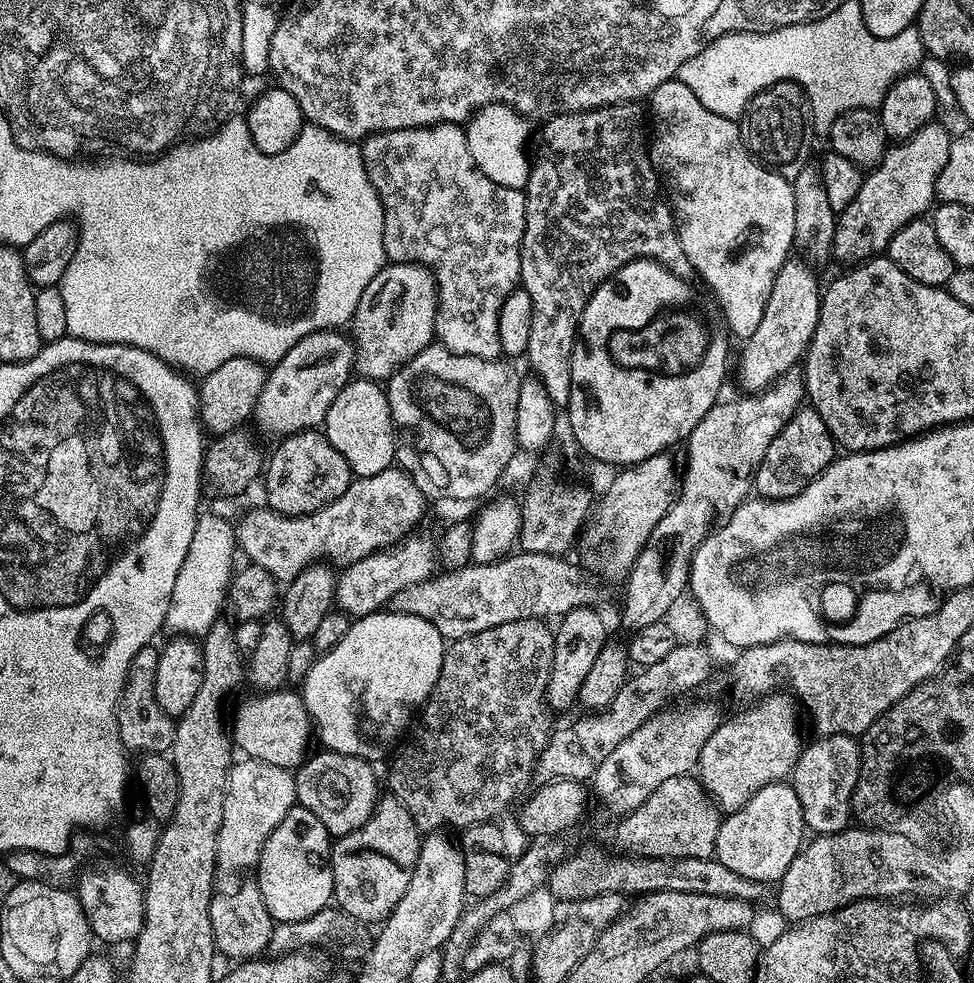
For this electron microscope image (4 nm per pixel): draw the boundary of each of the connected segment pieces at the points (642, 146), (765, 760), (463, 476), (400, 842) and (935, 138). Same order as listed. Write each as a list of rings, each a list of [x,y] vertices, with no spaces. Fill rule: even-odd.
[[[636,102],[607,104],[604,108],[592,108],[589,112],[567,112],[564,116],[551,117],[545,123],[548,125],[544,128],[544,141],[541,142],[540,149],[534,152],[534,159],[528,169],[528,187],[524,198],[524,237],[520,243],[520,284],[526,290],[526,294],[530,294],[530,302],[534,302],[534,310],[530,322],[530,342],[528,343],[526,361],[528,360],[533,367],[531,369],[534,374],[548,388],[552,403],[557,406],[563,405],[570,394],[570,362],[580,331],[580,319],[594,294],[594,290],[603,280],[610,279],[619,268],[626,266],[631,260],[653,260],[683,280],[691,281],[694,276],[690,266],[690,258],[686,258],[686,254],[682,250],[682,242],[673,209],[666,203],[665,197],[664,200],[660,197],[662,184],[658,179],[656,169],[652,166],[650,136],[646,131],[646,112],[645,109],[643,112],[640,107],[641,105]]]
[[[776,690],[752,703],[756,704],[745,712],[729,720],[728,717],[721,719],[718,730],[702,746],[698,779],[724,814],[742,810],[758,790],[787,781],[800,757],[802,739],[797,701],[787,691]]]
[[[439,342],[428,345],[426,350],[422,350],[410,362],[406,362],[401,368],[388,377],[386,381],[386,391],[390,402],[390,414],[392,422],[396,425],[398,433],[398,443],[396,445],[396,460],[399,467],[411,476],[412,480],[423,490],[425,497],[441,496],[444,500],[476,500],[479,496],[487,497],[492,487],[500,480],[500,475],[508,468],[508,463],[512,460],[512,455],[518,452],[516,442],[516,411],[518,410],[518,390],[520,389],[521,377],[516,376],[516,372],[510,365],[504,364],[503,359],[483,360],[473,356],[459,356],[450,350],[446,350]]]
[[[381,795],[372,817],[361,828],[339,837],[332,845],[332,895],[340,911],[368,926],[376,926],[387,920],[410,884],[421,841],[422,833],[414,826],[410,810],[406,810],[396,796]]]
[[[933,122],[922,126],[916,136],[885,151],[880,163],[861,179],[854,202],[850,202],[850,206],[846,206],[846,210],[839,212],[836,217],[836,233],[832,243],[832,256],[835,259],[845,260],[848,266],[855,266],[881,255],[887,249],[890,238],[894,238],[894,234],[898,234],[902,226],[906,226],[911,220],[921,219],[933,207],[938,174],[942,174],[942,166],[946,166],[946,158],[950,158],[952,138],[951,131],[947,132],[939,122]]]

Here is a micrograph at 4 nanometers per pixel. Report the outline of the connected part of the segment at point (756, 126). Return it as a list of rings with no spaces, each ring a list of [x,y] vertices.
[[[780,80],[777,84],[771,84],[768,88],[763,88],[744,108],[743,116],[739,117],[740,137],[744,139],[744,144],[749,152],[760,161],[761,164],[777,172],[782,178],[793,180],[798,178],[804,165],[809,163],[808,156],[808,135],[813,135],[812,114],[810,111],[810,101],[808,93],[796,83],[795,80]]]

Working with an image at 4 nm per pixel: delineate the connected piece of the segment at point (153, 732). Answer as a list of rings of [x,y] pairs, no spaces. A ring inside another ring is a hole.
[[[156,646],[143,648],[138,650],[138,654],[134,654],[134,662],[130,662],[124,689],[116,703],[118,734],[129,753],[164,754],[171,749],[174,742],[176,726],[173,717],[167,716],[162,706],[158,706],[158,698],[154,694],[154,678],[158,678],[159,657],[160,648]]]

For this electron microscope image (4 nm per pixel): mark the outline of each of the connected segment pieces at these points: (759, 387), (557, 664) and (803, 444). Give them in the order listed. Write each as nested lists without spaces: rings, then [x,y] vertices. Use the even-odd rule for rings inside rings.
[[[798,258],[784,261],[774,278],[774,286],[770,290],[766,310],[762,310],[762,322],[758,322],[758,330],[754,330],[754,334],[743,341],[740,361],[734,364],[734,376],[736,372],[736,380],[744,387],[745,393],[759,394],[769,388],[778,377],[786,374],[786,370],[797,367],[808,351],[808,343],[812,340],[820,317],[822,284],[801,263],[803,261]]]
[[[595,607],[575,608],[564,613],[559,621],[560,625],[554,628],[554,662],[550,670],[550,678],[544,695],[545,703],[551,711],[564,712],[573,705],[576,706],[580,699],[582,684],[586,682],[586,674],[594,666],[602,646],[609,643],[610,636],[600,621]]]
[[[811,406],[801,407],[792,415],[790,422],[766,446],[766,454],[756,468],[754,492],[765,500],[794,498],[812,479],[832,465],[837,459],[838,445],[828,433],[826,422]]]

